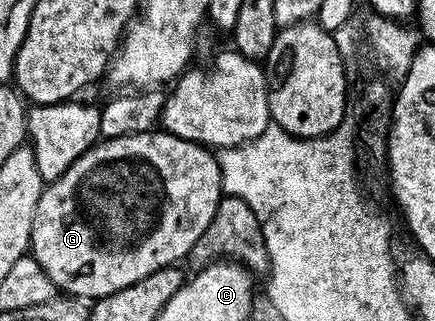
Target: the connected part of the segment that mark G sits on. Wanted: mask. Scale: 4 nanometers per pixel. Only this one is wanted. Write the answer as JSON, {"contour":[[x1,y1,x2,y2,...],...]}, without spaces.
{"contour":[[150,130,130,136,111,136,88,148,57,181,51,181,42,187,39,206,35,206,35,218,31,226,29,239,31,255,37,259,39,266,43,266,43,270,53,284,70,297,100,298,107,294,115,294,123,290,123,286,131,286,139,282,139,278,147,278,147,274,155,274,155,270,181,262,177,260,184,261,189,255,191,246,195,246,195,242,199,239,199,234,203,234,211,218,215,218,215,210,219,206,222,195,219,162,206,145,172,136,170,132,164,130]]}

